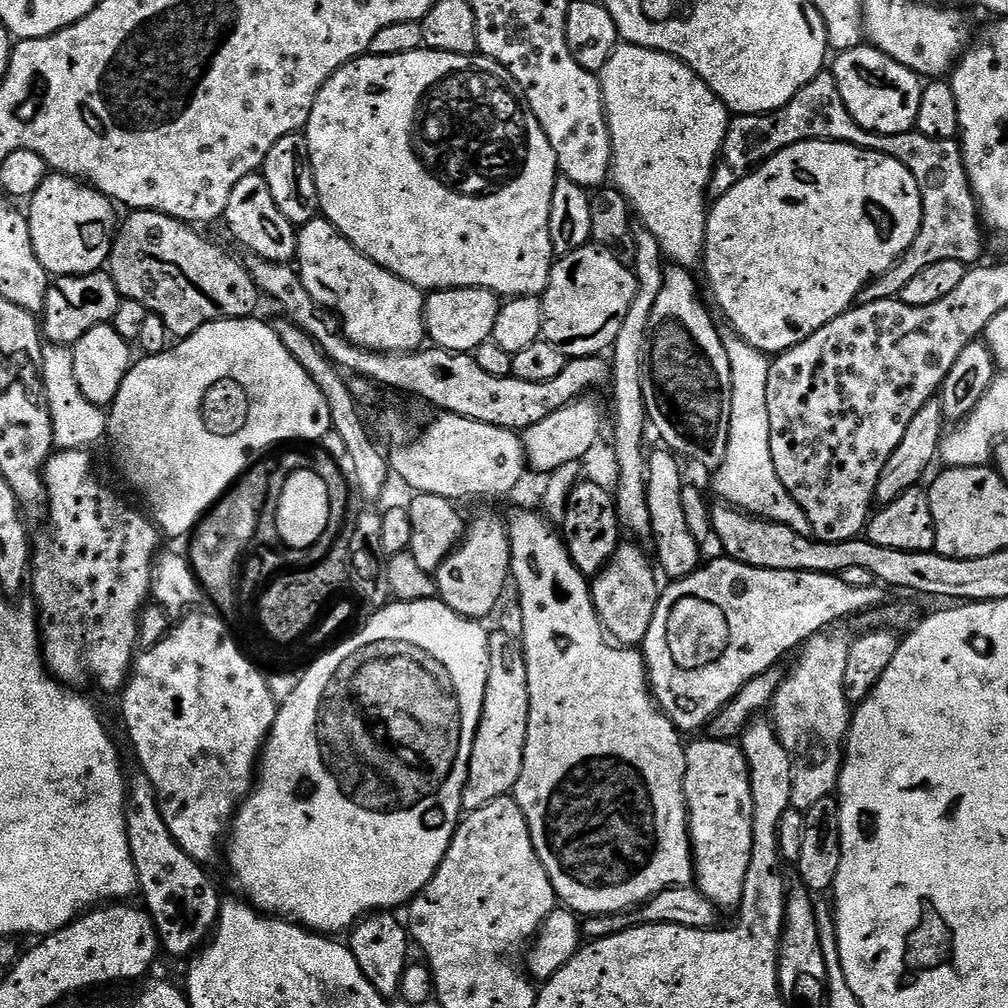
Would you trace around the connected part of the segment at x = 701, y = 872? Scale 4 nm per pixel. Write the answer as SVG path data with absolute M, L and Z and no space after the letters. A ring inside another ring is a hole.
M703 738L687 745L684 757L686 758L686 774L684 775L684 800L688 804L688 835L692 841L692 863L694 865L694 884L700 889L706 898L713 900L721 909L741 907L746 886L746 874L750 870L750 854L754 846L754 834L752 833L752 819L754 818L754 798L750 786L750 770L748 760L744 757L744 750L739 743L731 740L718 740L715 738Z

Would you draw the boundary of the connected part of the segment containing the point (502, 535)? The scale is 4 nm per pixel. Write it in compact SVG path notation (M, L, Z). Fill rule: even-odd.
M488 512L469 523L458 548L443 560L436 577L438 598L450 610L466 620L487 621L491 610L506 586L512 565L512 548L505 521Z

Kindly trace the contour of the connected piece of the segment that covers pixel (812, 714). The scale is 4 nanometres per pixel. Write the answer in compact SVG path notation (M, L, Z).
M817 634L803 645L799 653L800 665L785 675L770 705L771 723L782 746L786 746L786 754L792 759L792 807L802 813L839 789L840 771L844 768L850 705L842 677L846 675L850 640L849 637L828 635L832 634Z

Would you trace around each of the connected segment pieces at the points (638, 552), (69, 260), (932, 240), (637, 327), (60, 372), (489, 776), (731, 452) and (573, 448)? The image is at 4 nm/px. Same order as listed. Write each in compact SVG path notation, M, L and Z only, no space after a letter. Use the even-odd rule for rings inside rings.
M621 543L612 555L612 561L591 581L592 601L600 625L617 645L643 645L650 622L654 622L654 610L658 610L662 584L656 581L658 572L653 561L649 557L648 560L638 545Z
M49 174L27 204L34 254L38 254L38 262L42 262L49 277L85 276L107 265L118 231L118 208L98 189L72 176Z
M828 70L818 73L806 86L802 86L802 90L798 90L798 94L794 94L794 98L790 98L790 102L786 102L786 106L777 112L762 112L759 116L736 114L729 119L720 159L708 183L708 196L725 196L739 180L759 168L765 160L784 148L807 140L837 140L839 144L854 144L858 148L869 148L871 152L893 156L902 162L902 166L906 166L906 170L910 170L910 174L914 174L914 182L918 182L922 198L922 226L912 245L891 270L871 280L860 291L859 303L897 299L902 286L926 270L926 266L934 266L934 262L953 260L972 266L979 261L976 259L984 252L985 233L959 143L956 140L926 138L926 134L915 130L897 136L879 136L876 132L868 132L858 126L854 118L850 118L850 110L846 110L846 102L842 102L842 94L838 94L838 82Z
M640 226L634 232L636 238L636 293L634 302L630 302L630 310L626 313L626 322L622 322L622 330L618 330L618 338L610 349L610 389L616 398L616 430L610 436L615 445L621 477L614 491L616 512L620 515L621 525L628 528L636 536L651 537L650 506L646 506L646 490L648 489L648 465L644 452L644 427L649 427L648 411L644 405L642 394L642 366L644 352L648 349L648 327L650 314L654 314L654 302L658 302L658 294L662 294L666 257L661 252L656 236Z
M45 343L42 347L42 382L46 405L53 426L55 447L59 451L90 448L107 435L108 417L101 405L90 402L81 392L74 371L74 354L69 345Z
M496 630L488 637L490 666L486 678L486 694L482 702L480 725L470 754L468 781L464 787L465 813L494 802L494 798L509 795L522 774L522 754L526 746L526 726L530 714L530 694L523 647L512 641L509 633Z
M721 327L720 336L726 346L726 358L730 358L732 397L726 454L722 466L714 472L716 492L720 495L717 497L761 520L782 522L790 526L790 530L798 530L798 534L812 536L810 518L806 518L802 506L798 506L798 502L790 498L786 486L782 486L778 470L774 470L774 458L770 458L770 413L766 410L769 357L737 336L732 328Z
M581 398L572 404L562 406L562 410L554 410L550 418L542 418L542 422L534 422L534 426L523 429L524 458L529 469L543 474L552 473L566 463L583 461L590 446L602 440L600 434L600 408L592 398Z

